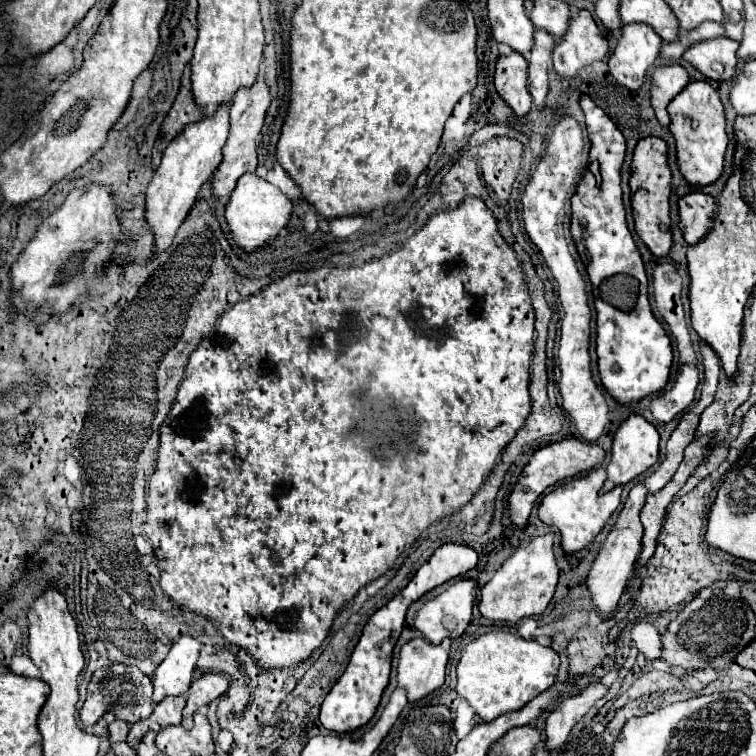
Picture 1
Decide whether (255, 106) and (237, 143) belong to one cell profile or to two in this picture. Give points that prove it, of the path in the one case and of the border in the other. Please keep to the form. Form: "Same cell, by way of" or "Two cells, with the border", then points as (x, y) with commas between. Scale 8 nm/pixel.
Same cell, by way of (256, 126)

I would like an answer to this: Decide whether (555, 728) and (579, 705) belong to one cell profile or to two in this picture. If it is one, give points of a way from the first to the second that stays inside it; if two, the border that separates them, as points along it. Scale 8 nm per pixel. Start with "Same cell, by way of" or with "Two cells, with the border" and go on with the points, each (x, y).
Same cell, by way of (568, 719)

